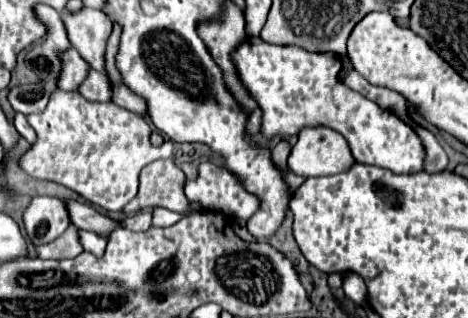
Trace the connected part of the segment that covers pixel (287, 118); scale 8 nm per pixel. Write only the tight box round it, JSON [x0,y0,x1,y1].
[232,37,424,175]

